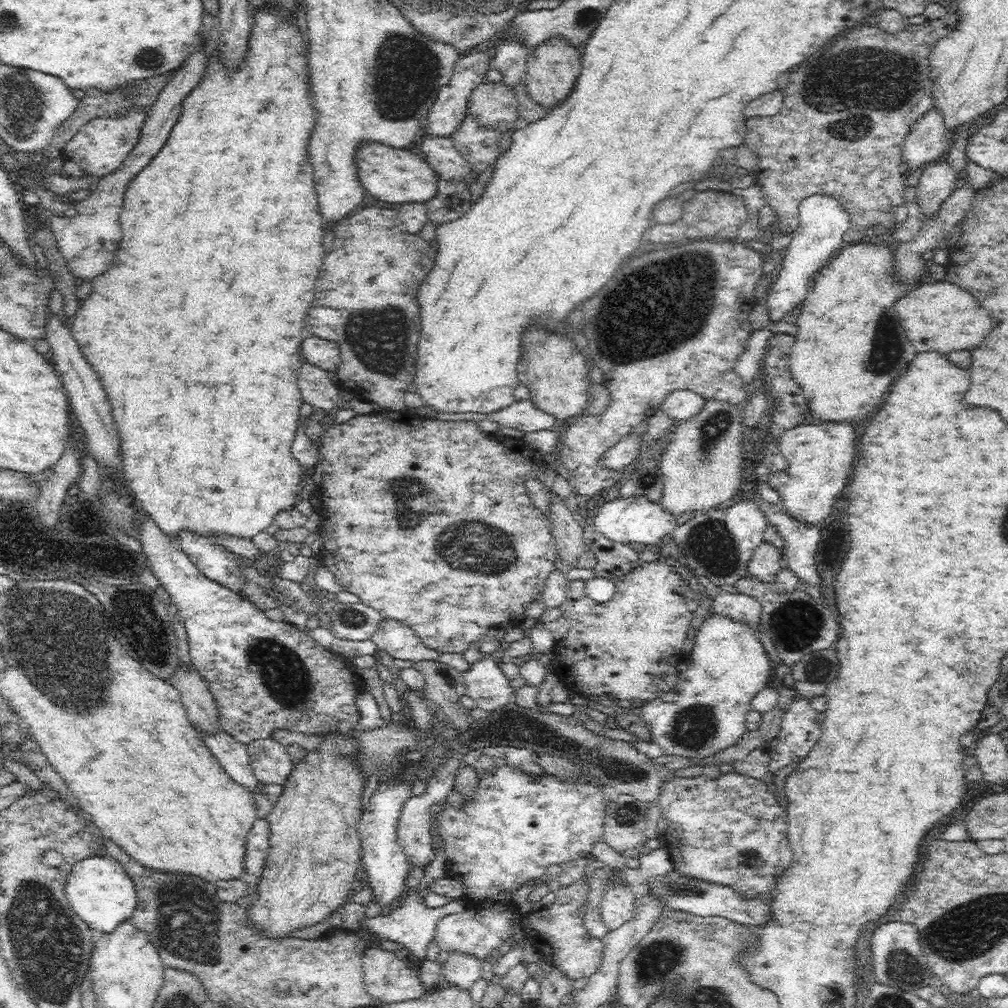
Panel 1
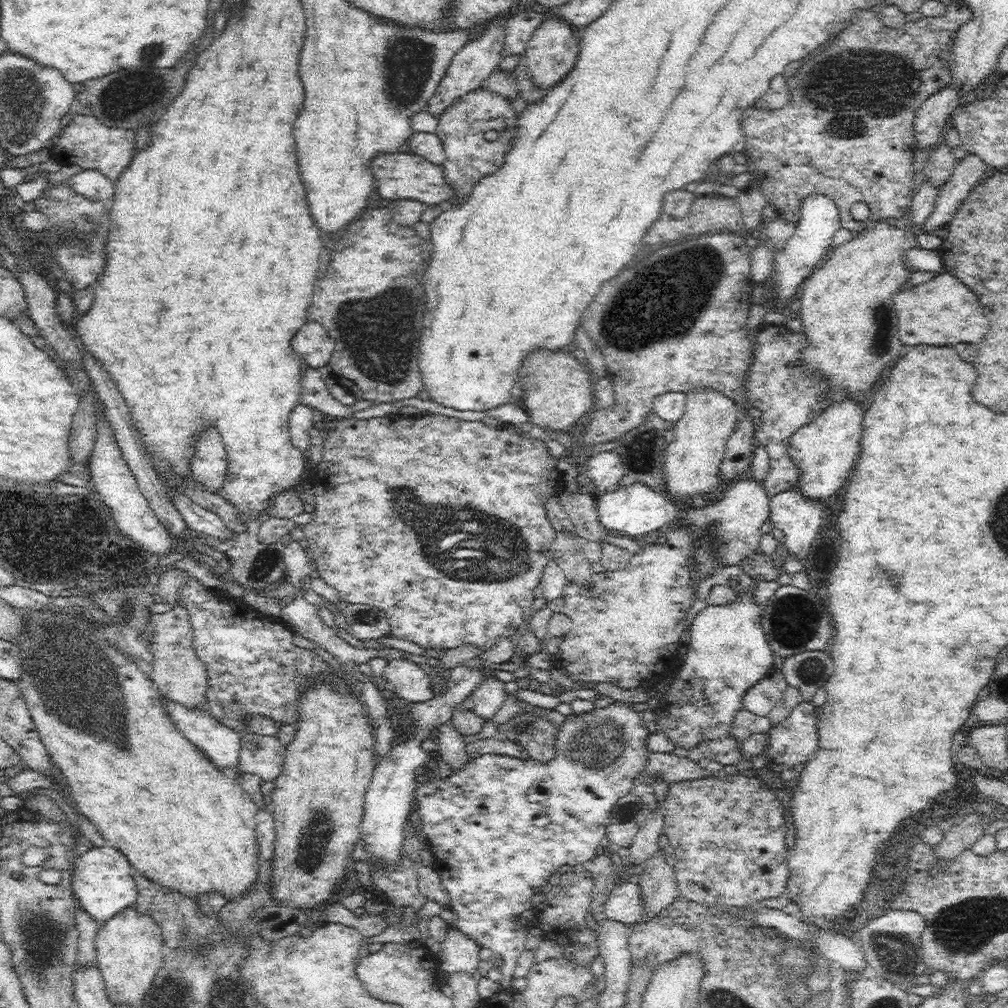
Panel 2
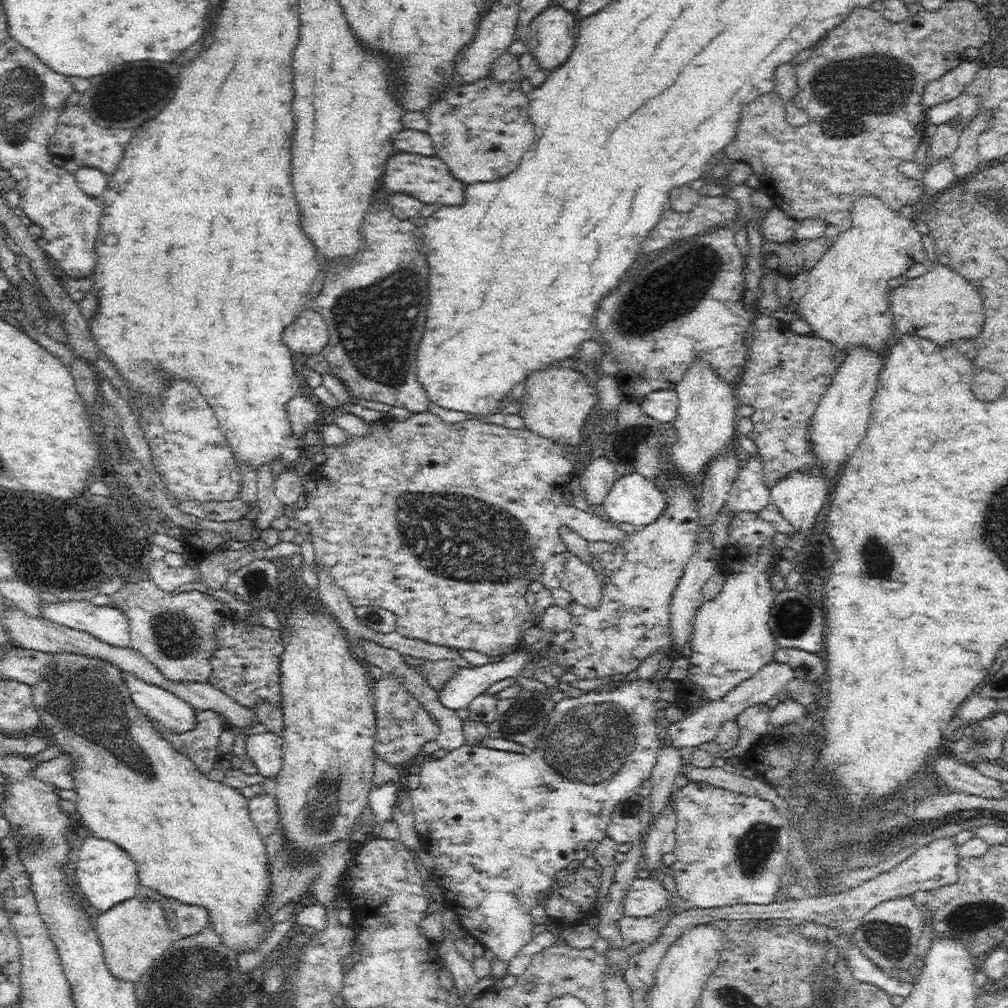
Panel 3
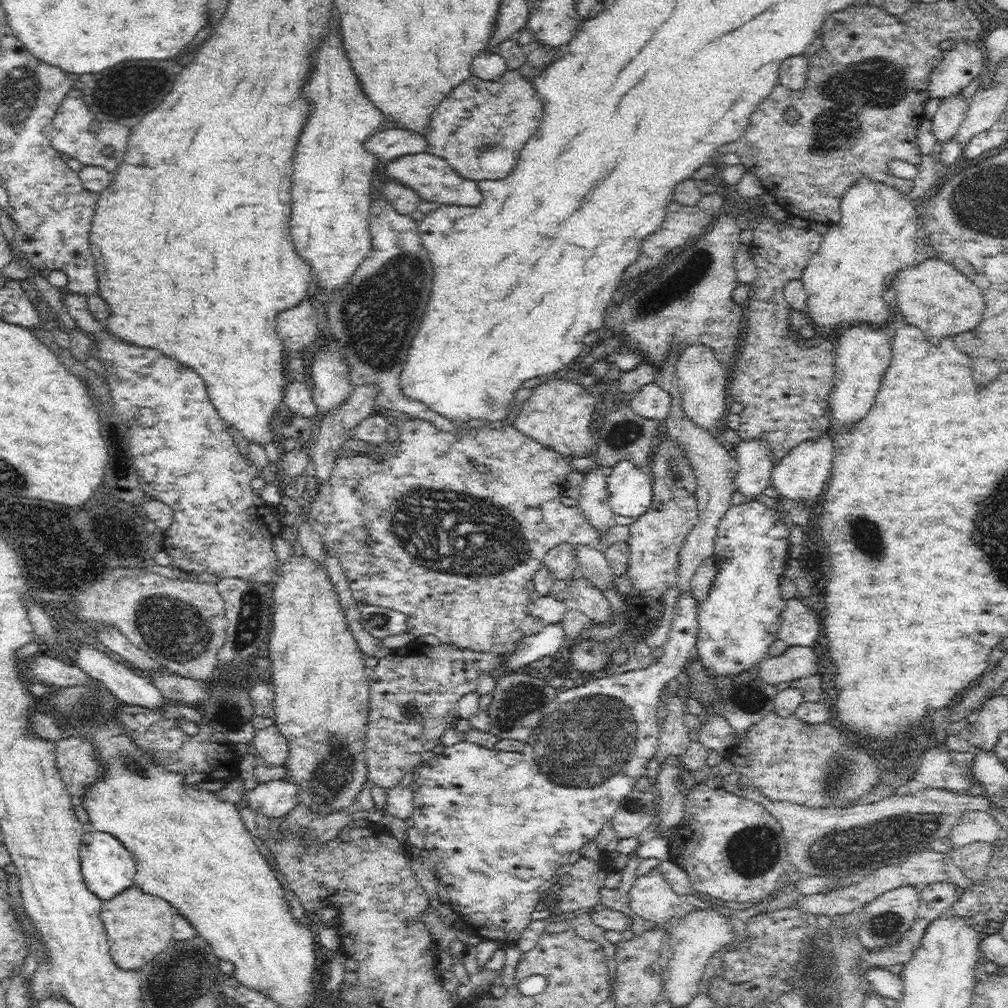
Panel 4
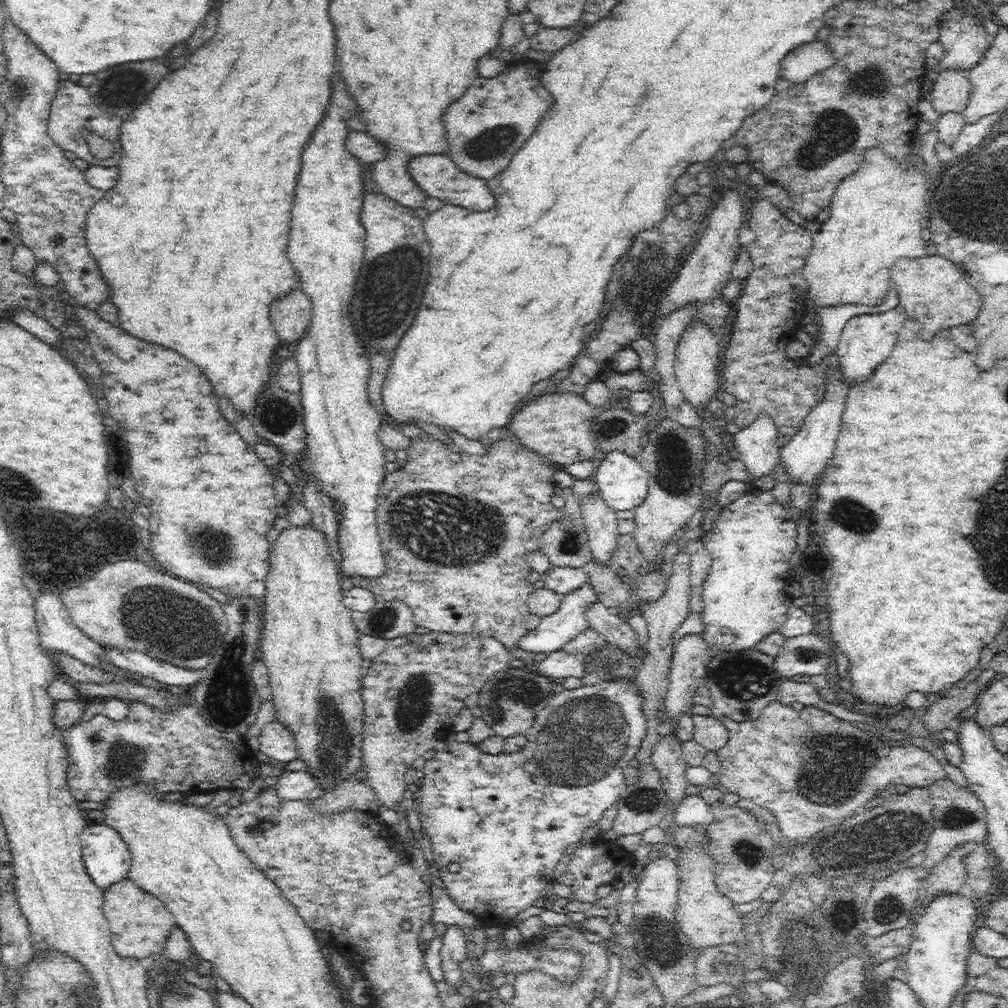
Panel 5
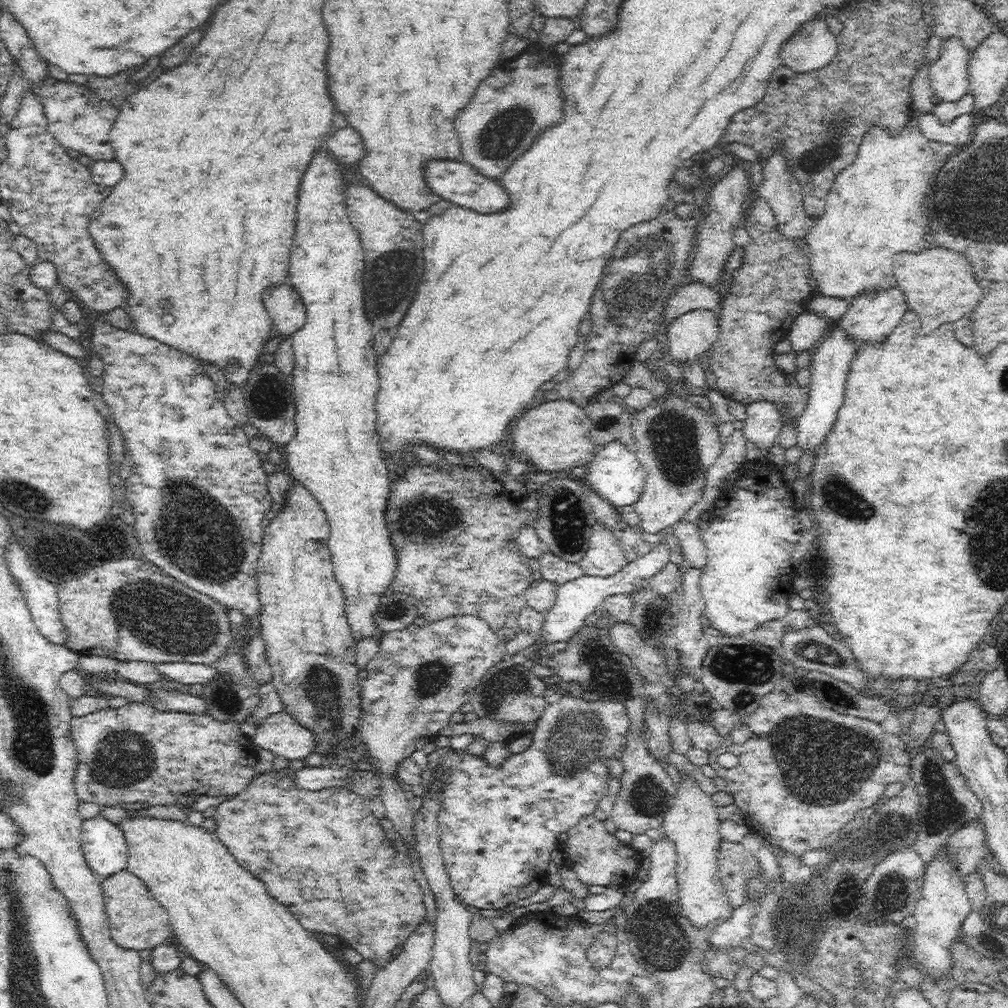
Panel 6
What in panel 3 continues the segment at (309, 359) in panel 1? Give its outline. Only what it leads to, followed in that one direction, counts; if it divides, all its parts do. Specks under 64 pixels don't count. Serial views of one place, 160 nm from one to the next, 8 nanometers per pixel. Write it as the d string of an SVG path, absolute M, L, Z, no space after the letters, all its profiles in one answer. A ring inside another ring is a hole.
M304 310L292 324L288 324L282 332L282 342L294 350L307 354L322 352L328 342L328 329L322 314L312 310Z

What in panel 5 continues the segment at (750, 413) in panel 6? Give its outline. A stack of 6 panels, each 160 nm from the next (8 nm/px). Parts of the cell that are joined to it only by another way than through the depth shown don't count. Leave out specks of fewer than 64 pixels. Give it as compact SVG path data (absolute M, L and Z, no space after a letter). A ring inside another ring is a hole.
M766 411L756 414L756 418L748 426L744 426L740 432L736 432L734 439L737 450L741 454L740 462L745 463L746 468L753 474L754 478L772 474L773 468L780 463L781 447L778 438L777 424L770 413Z

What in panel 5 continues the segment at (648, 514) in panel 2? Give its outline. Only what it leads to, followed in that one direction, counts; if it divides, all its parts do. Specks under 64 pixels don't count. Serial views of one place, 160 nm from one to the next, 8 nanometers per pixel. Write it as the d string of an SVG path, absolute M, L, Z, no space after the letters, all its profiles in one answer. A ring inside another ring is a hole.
M615 449L610 452L599 453L595 462L597 469L591 480L594 482L595 491L604 499L604 503L616 512L632 511L642 504L647 494L649 474L636 459L636 455Z

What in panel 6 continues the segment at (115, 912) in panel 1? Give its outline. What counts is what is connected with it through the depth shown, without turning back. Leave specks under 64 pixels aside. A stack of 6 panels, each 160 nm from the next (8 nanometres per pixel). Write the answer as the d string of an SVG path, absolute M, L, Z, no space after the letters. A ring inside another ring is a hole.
M86 816L81 824L82 851L90 869L99 877L127 869L128 841L123 827L104 816Z

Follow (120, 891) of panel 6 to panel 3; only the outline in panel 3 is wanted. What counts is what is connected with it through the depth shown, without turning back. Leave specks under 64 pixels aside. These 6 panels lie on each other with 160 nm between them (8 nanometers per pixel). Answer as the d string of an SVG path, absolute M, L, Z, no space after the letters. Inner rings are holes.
M138 893L121 903L115 904L109 910L102 911L96 918L95 927L100 937L106 964L114 976L135 983L145 975L146 970L176 938L173 923L168 915L164 902L156 897L143 897Z

